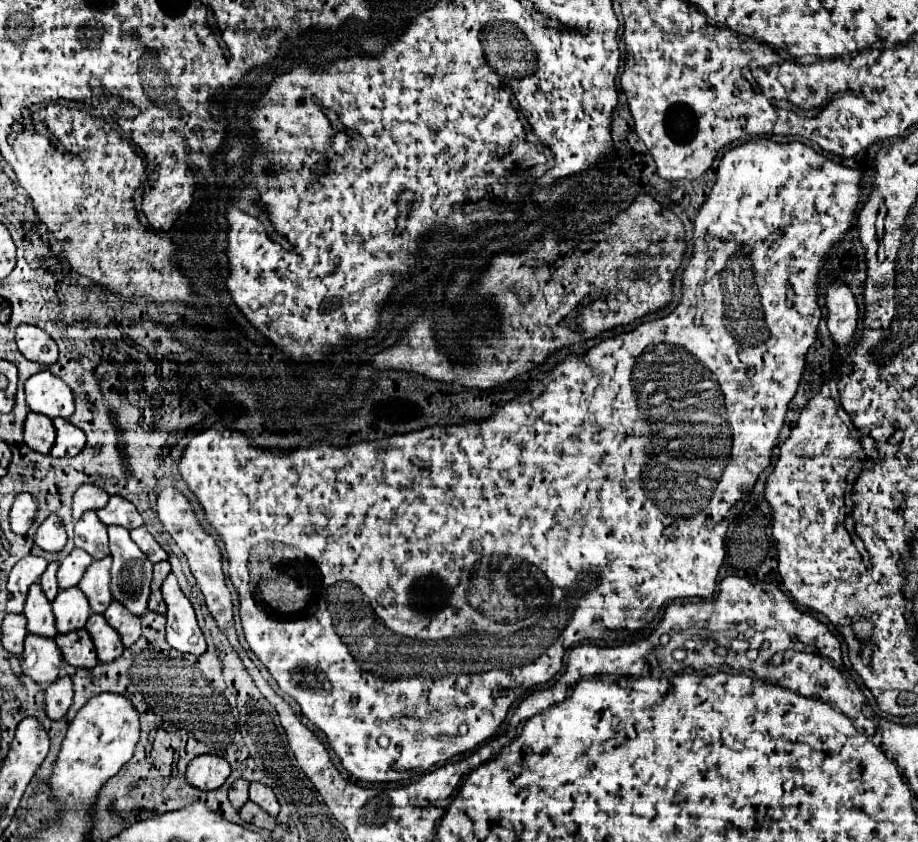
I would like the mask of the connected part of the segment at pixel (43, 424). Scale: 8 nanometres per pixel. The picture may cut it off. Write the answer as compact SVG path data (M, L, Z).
M29 412L25 420L25 442L29 448L49 454L53 442L55 442L55 426L53 420L47 416L41 416L37 412Z

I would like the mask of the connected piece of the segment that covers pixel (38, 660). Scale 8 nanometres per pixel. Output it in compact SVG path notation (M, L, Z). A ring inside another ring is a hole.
M27 634L25 650L21 654L23 672L33 678L37 684L51 684L59 678L61 670L61 652L53 638Z

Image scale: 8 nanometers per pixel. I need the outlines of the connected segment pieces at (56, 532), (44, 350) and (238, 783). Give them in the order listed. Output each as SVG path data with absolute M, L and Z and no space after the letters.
M51 514L41 522L41 526L37 528L37 534L35 534L35 544L47 552L59 552L67 544L65 526L59 520L59 516Z
M19 324L15 330L15 340L21 354L29 360L43 362L43 364L53 364L57 360L55 340L39 326Z
M239 778L239 780L235 780L231 784L231 788L229 788L229 802L233 804L233 808L239 810L247 802L247 798L249 798L247 788L249 788L249 782L243 780L243 778Z

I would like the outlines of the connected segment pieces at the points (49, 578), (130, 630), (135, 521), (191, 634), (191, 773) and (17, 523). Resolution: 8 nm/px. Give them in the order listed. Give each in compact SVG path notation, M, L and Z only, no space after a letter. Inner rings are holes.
M51 562L51 564L47 566L47 570L43 572L43 576L41 576L41 582L39 582L41 588L43 588L43 592L45 592L45 596L49 598L49 602L53 602L55 596L57 596L57 592L59 592L59 588L57 588L57 578L55 578L57 568L59 568L59 562Z
M113 600L103 616L119 632L125 646L131 646L141 636L141 618L133 616L127 608L123 608L119 600Z
M111 496L107 506L97 510L97 516L107 526L117 524L117 526L123 526L123 528L129 528L129 530L139 528L143 524L143 518L137 512L137 508L129 500L121 498L121 496Z
M171 572L163 586L163 600L167 604L167 642L171 648L189 654L203 654L205 652L205 638L199 630L195 610L189 598L181 592L175 574Z
M201 754L193 758L187 766L189 784L201 790L217 790L227 780L229 774L231 774L231 768L227 760L215 754Z
M21 492L17 494L11 512L9 512L9 520L11 520L11 530L15 534L23 534L29 530L29 526L33 524L37 514L37 500L33 494L29 492Z

